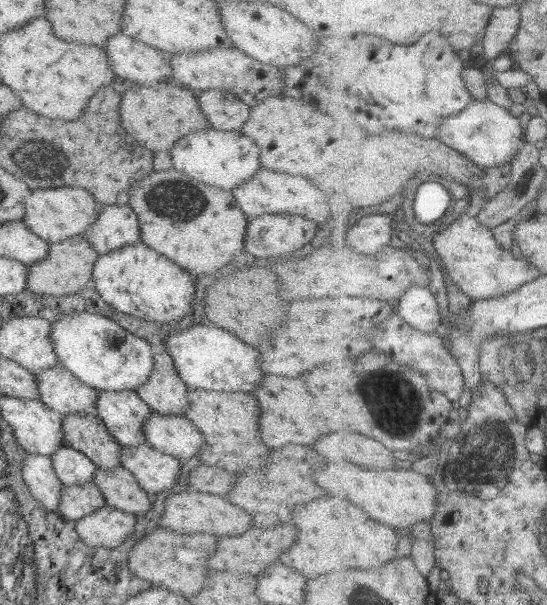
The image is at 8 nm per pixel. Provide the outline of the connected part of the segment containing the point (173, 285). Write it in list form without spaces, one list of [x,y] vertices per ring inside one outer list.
[[[142,241],[100,254],[93,268],[92,281],[92,288],[120,313],[165,324],[179,323],[183,317],[191,315],[196,301],[194,293],[200,291],[201,285],[192,273]]]

